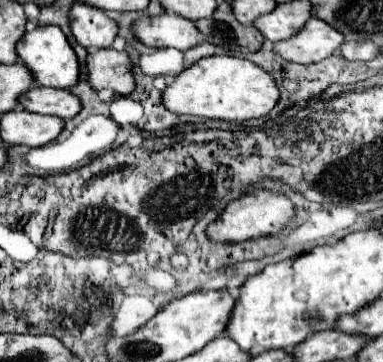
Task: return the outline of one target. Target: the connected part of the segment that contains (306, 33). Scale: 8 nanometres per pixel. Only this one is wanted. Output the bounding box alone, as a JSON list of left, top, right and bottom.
[272,17,344,65]

